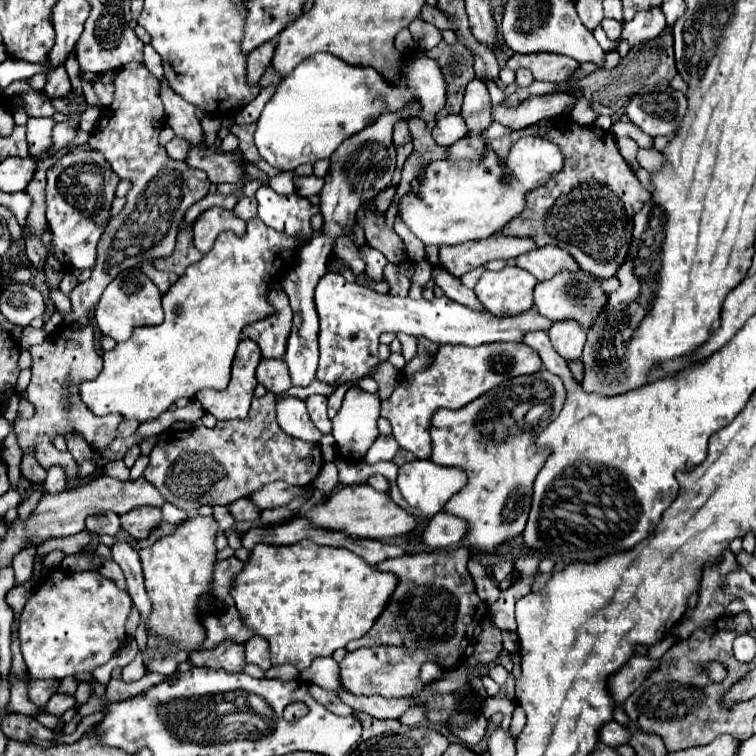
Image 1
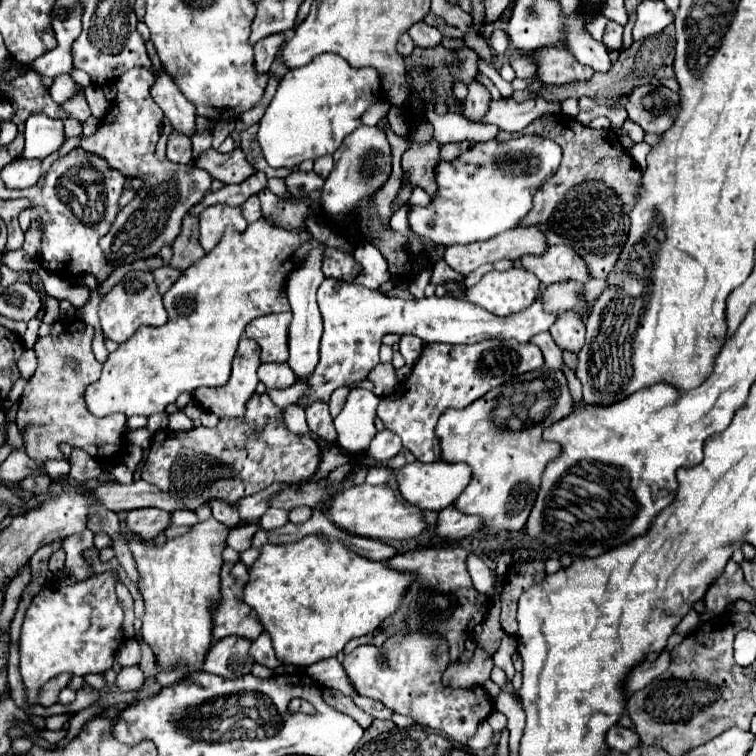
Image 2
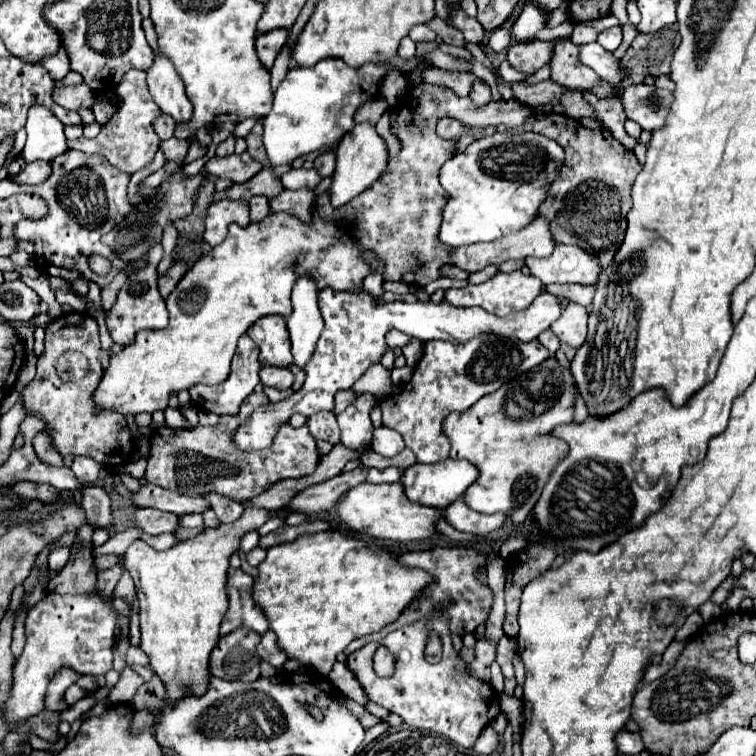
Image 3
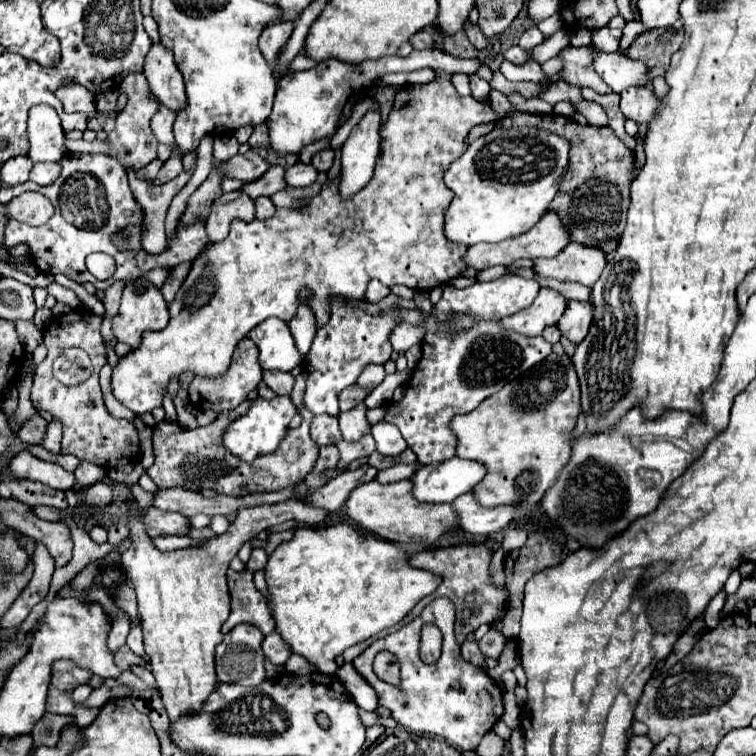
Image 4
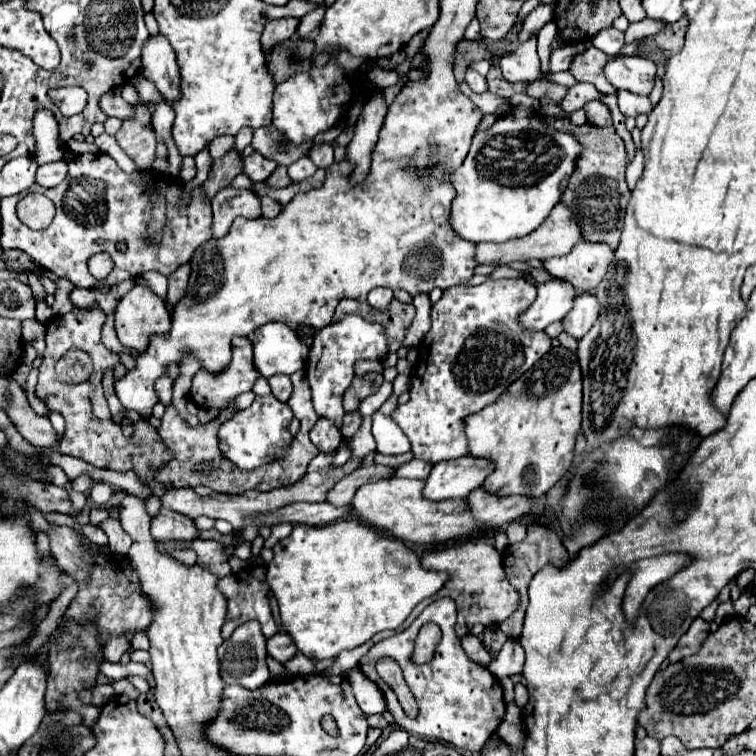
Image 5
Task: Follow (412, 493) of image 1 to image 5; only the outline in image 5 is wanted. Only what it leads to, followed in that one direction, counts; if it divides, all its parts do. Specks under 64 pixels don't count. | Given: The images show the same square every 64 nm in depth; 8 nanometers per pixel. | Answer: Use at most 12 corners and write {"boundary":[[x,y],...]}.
{"boundary":[[474,456],[434,464],[424,496],[466,498],[492,470]]}

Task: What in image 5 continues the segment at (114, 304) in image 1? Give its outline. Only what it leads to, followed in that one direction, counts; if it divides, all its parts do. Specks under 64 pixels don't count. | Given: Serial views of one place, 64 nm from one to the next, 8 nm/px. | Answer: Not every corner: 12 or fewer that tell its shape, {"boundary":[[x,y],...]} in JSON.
{"boundary":[[136,284],[118,304],[122,346],[144,352],[170,332],[164,302]]}

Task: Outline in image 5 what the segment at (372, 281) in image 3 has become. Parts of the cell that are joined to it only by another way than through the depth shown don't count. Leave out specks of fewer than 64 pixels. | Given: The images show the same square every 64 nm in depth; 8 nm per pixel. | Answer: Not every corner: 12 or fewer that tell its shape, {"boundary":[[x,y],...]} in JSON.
{"boundary":[[390,288],[368,294],[370,308],[386,312],[394,300]]}

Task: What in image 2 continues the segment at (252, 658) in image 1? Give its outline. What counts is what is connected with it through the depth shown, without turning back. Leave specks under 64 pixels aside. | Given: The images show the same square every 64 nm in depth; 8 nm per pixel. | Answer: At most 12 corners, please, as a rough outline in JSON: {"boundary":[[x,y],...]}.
{"boundary":[[262,632],[250,648],[250,656],[268,668],[282,662],[274,656],[272,640]]}

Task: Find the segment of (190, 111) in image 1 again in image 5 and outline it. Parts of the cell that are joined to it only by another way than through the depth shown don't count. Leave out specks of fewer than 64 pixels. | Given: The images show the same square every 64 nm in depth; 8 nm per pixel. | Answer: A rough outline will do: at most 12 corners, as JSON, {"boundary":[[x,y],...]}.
{"boundary":[[166,36],[142,48],[142,74],[168,102],[180,98],[180,72]]}

